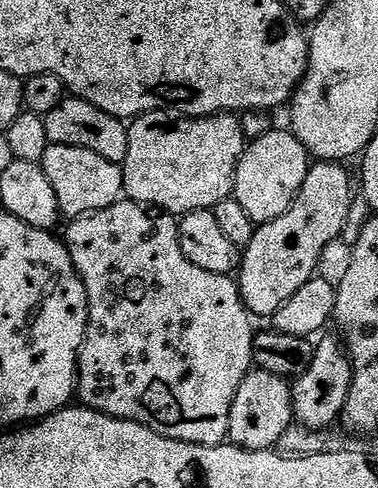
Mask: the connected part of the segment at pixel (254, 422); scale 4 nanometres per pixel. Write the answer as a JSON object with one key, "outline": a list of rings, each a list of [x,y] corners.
{"outline":[[[256,367],[238,387],[230,407],[228,441],[248,451],[272,451],[279,446],[282,435],[294,424],[292,415],[292,385],[270,371]]]}

